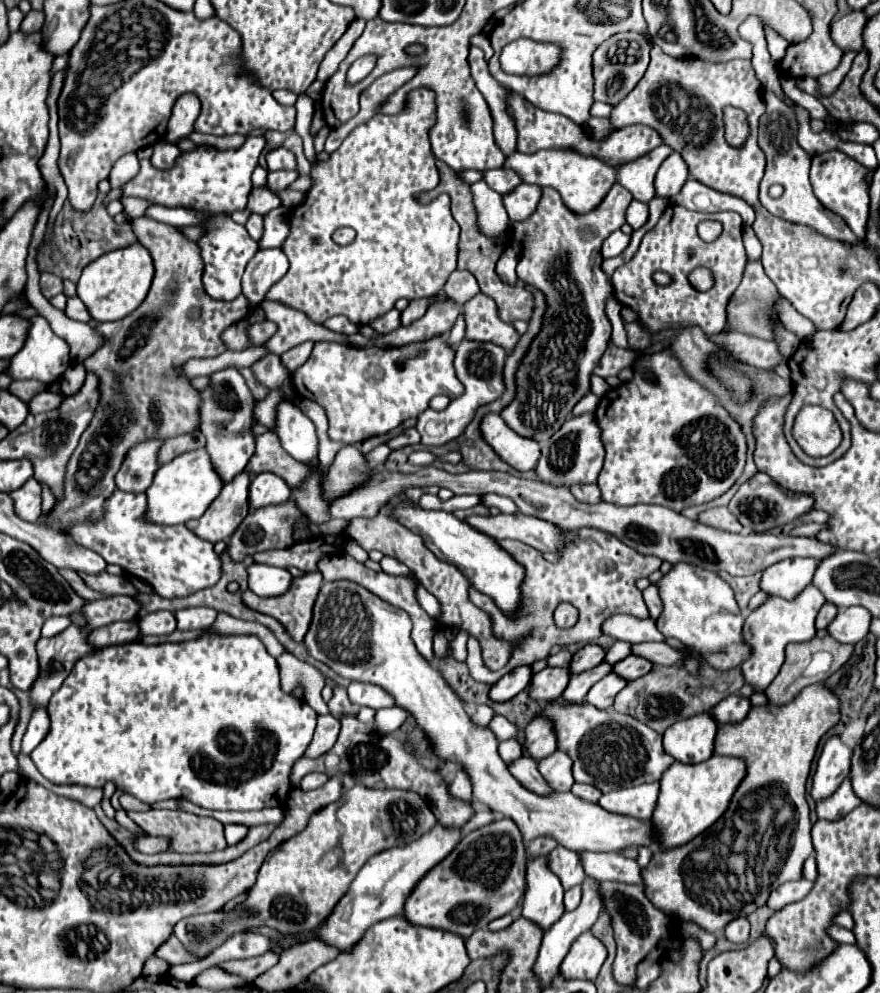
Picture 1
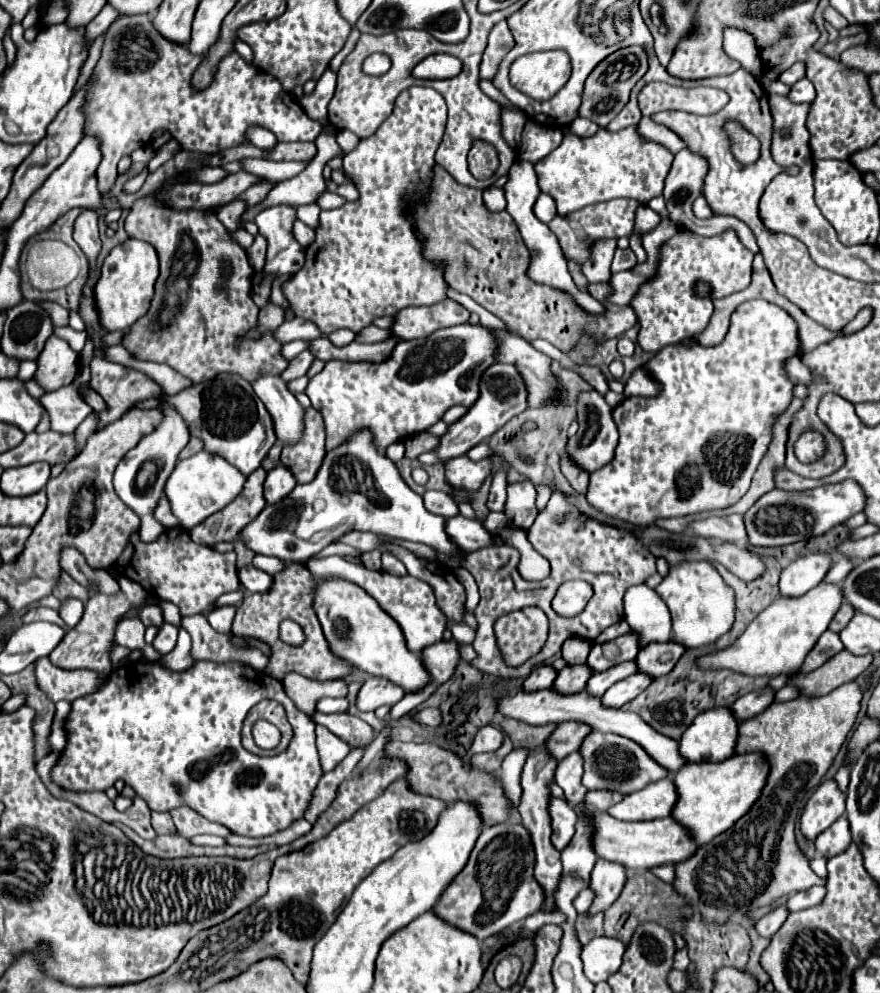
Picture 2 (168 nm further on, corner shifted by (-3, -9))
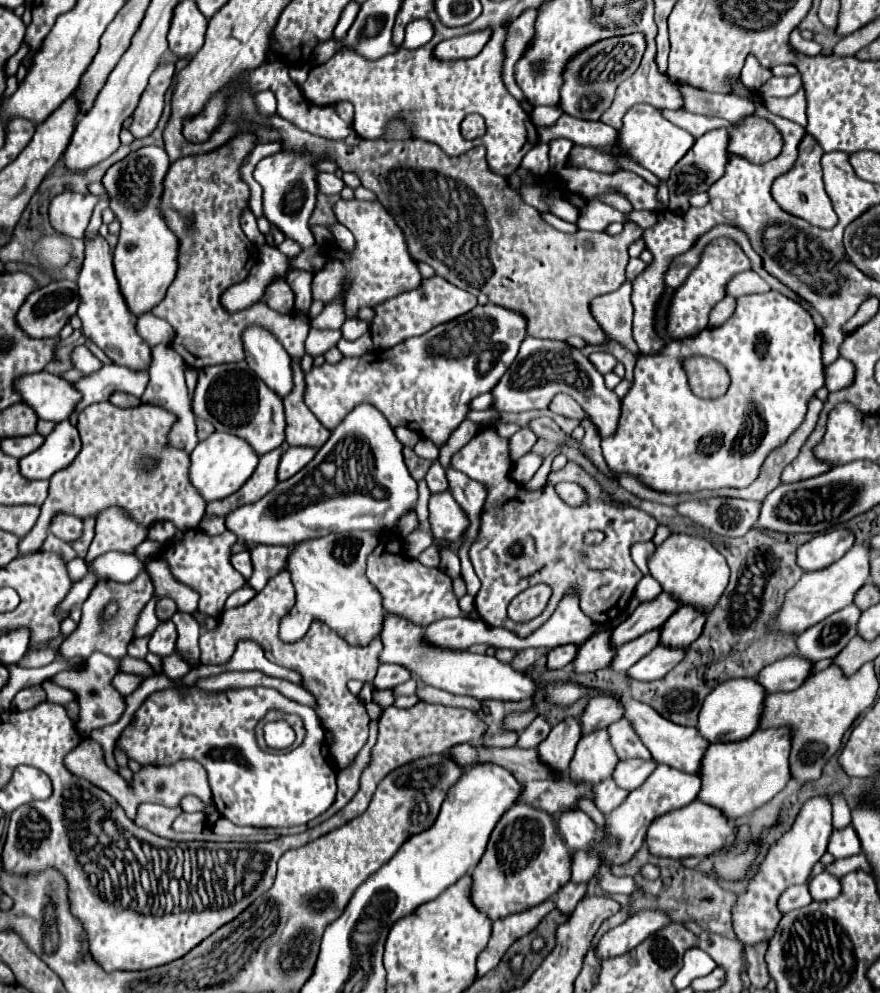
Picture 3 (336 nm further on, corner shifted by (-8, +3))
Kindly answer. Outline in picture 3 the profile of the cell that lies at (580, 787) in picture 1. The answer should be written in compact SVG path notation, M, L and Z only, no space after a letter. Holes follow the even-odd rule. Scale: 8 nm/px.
M627 760L627 762L619 762L615 772L613 772L613 780L619 788L623 790L635 790L639 784L643 784L643 780L655 770L655 760Z

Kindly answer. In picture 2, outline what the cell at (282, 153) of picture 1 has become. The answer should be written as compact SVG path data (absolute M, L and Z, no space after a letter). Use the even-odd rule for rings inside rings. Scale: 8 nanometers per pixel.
M256 124L254 128L250 128L250 130L246 130L246 138L248 138L254 146L264 148L264 150L274 148L274 144L278 142L276 136L274 136L268 128L258 128L258 124Z

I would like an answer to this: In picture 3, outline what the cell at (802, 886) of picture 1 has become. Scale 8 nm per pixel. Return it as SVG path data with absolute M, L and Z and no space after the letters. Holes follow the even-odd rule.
M821 872L819 876L815 876L809 882L809 892L811 892L813 900L829 900L829 898L835 898L841 892L839 878L835 878L835 876L827 874L827 872Z

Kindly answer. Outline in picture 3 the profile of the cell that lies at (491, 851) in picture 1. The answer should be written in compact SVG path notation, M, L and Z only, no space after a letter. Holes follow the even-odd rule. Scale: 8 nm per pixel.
M513 804L493 828L487 850L471 872L471 902L489 920L529 910L557 894L569 882L569 864L571 852L563 844L553 816L525 804Z

